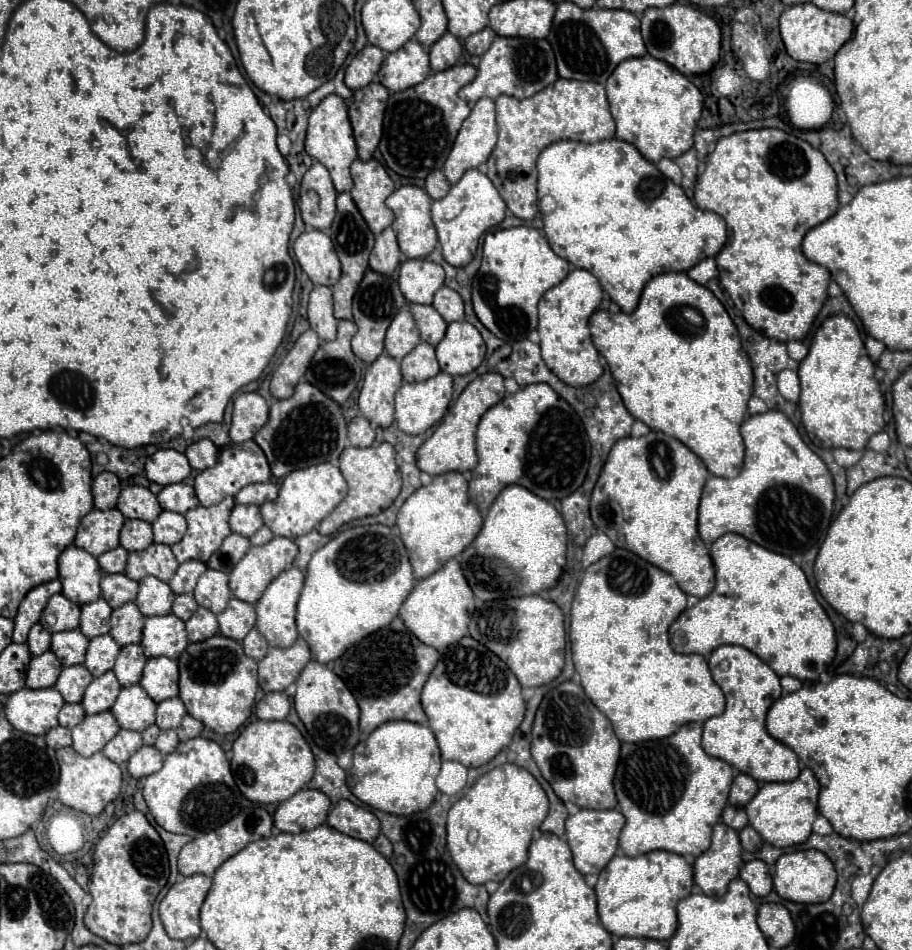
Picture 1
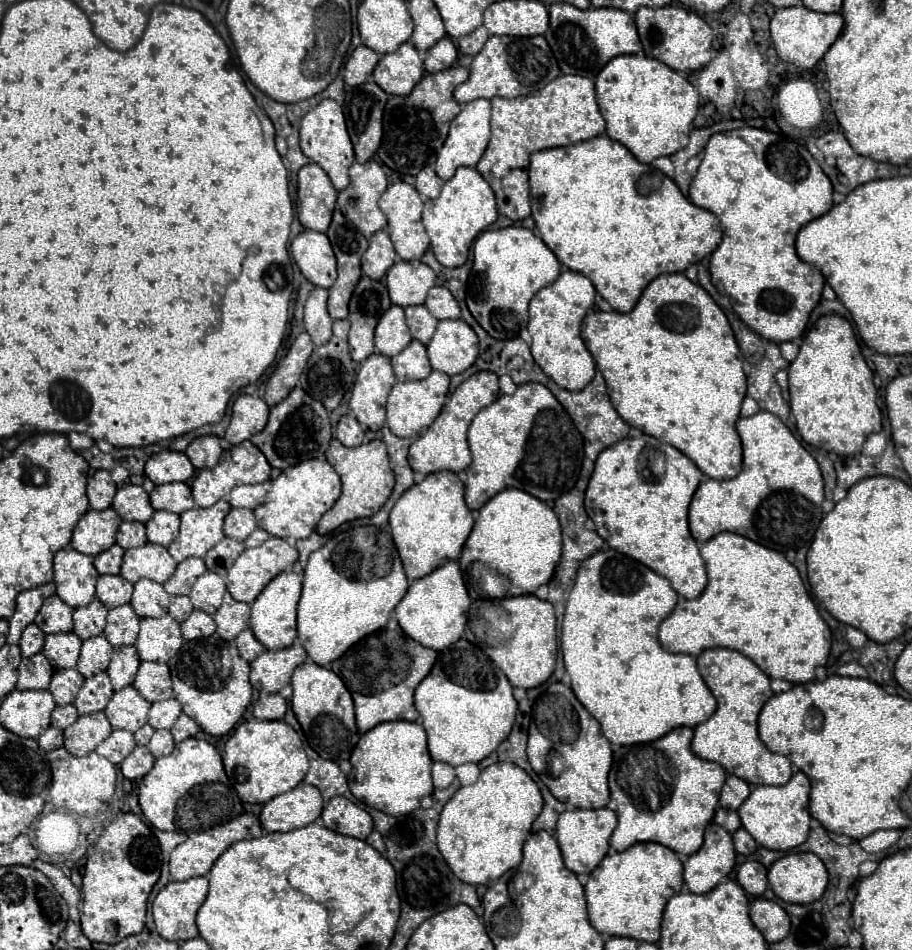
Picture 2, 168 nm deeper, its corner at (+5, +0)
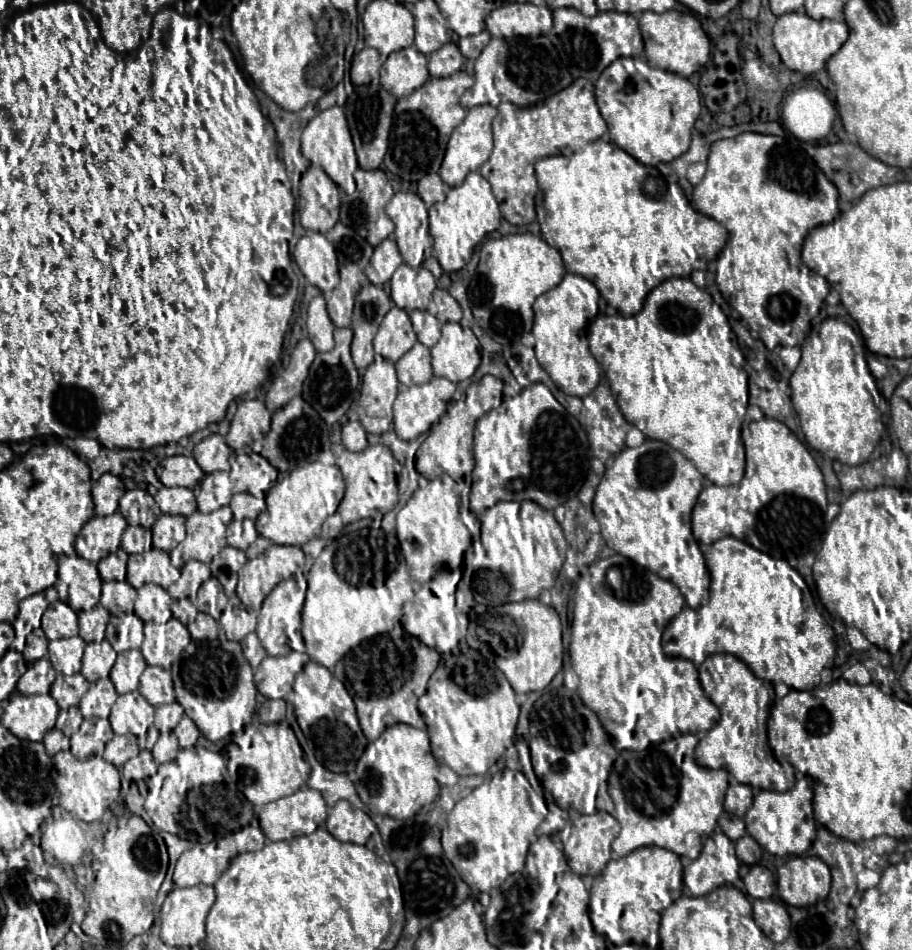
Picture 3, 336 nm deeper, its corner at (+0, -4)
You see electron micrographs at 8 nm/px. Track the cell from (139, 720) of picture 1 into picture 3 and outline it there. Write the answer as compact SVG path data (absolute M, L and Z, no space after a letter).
M138 693L120 695L110 711L110 723L116 735L136 735L144 737L146 729L154 721L154 707Z

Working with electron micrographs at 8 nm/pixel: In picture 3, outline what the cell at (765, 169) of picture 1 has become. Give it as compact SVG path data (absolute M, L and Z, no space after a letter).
M740 133L734 139L720 139L712 143L706 175L700 181L700 185L694 187L691 202L696 211L716 219L730 233L726 249L718 255L716 269L716 285L722 297L738 311L741 320L747 323L750 331L758 333L758 337L764 341L768 349L774 349L778 345L796 347L798 343L802 343L810 333L812 319L818 315L830 291L828 281L810 270L800 259L802 243L814 227L832 223L840 213L838 191L816 167L814 159L806 155L802 147L776 135Z

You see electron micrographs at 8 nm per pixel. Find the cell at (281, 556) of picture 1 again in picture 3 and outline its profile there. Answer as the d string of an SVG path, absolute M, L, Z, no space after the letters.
M270 545L262 555L250 559L238 575L236 595L254 611L260 609L264 597L284 579L290 579L304 563L300 547Z

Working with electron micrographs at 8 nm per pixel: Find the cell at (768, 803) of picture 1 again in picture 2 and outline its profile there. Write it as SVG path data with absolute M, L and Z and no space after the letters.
M803 771L793 773L785 785L755 785L751 795L737 809L743 821L743 827L757 839L763 848L788 852L798 847L807 839L811 813L809 813L809 793L811 783Z

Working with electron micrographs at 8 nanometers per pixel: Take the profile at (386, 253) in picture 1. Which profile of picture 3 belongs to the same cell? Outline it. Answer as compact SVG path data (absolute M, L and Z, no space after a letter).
M384 239L370 259L370 265L366 267L366 275L374 285L384 285L390 281L392 273L402 265L400 251L392 239Z

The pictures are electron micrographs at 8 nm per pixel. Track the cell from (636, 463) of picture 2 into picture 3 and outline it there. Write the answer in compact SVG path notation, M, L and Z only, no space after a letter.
M646 439L640 447L624 447L624 451L614 457L594 497L594 517L600 523L606 545L674 583L692 609L708 603L710 589L704 555L690 527L690 515L704 483L704 475L698 473L694 463L680 451L662 441Z

